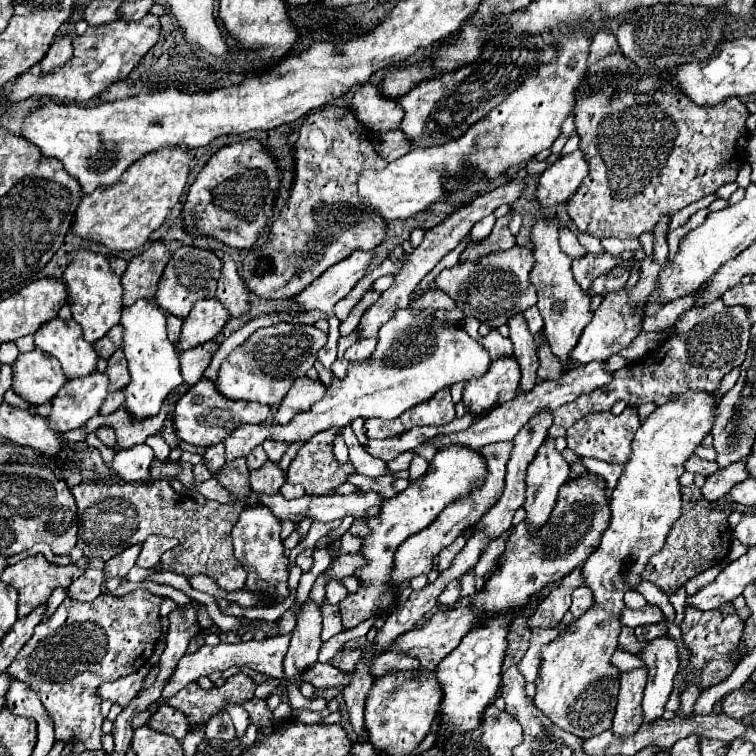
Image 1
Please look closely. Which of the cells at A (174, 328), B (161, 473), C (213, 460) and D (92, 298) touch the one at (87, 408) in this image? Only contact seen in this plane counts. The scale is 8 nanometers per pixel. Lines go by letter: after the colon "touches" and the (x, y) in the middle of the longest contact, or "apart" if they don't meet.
A: apart
B: apart
C: apart
D: apart

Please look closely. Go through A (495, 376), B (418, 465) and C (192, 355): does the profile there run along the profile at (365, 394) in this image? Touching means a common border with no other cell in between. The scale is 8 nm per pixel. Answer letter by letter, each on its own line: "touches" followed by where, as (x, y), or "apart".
A: touches (481, 375)
B: apart
C: apart

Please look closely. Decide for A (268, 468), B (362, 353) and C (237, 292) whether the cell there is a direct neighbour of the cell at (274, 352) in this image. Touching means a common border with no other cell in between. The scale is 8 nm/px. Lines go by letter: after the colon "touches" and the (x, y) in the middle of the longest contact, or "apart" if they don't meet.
A: apart
B: apart
C: apart

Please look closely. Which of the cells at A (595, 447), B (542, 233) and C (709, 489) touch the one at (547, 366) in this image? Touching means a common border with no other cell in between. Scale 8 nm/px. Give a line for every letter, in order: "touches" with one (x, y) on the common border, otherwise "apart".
A: apart
B: touches (552, 350)
C: apart

